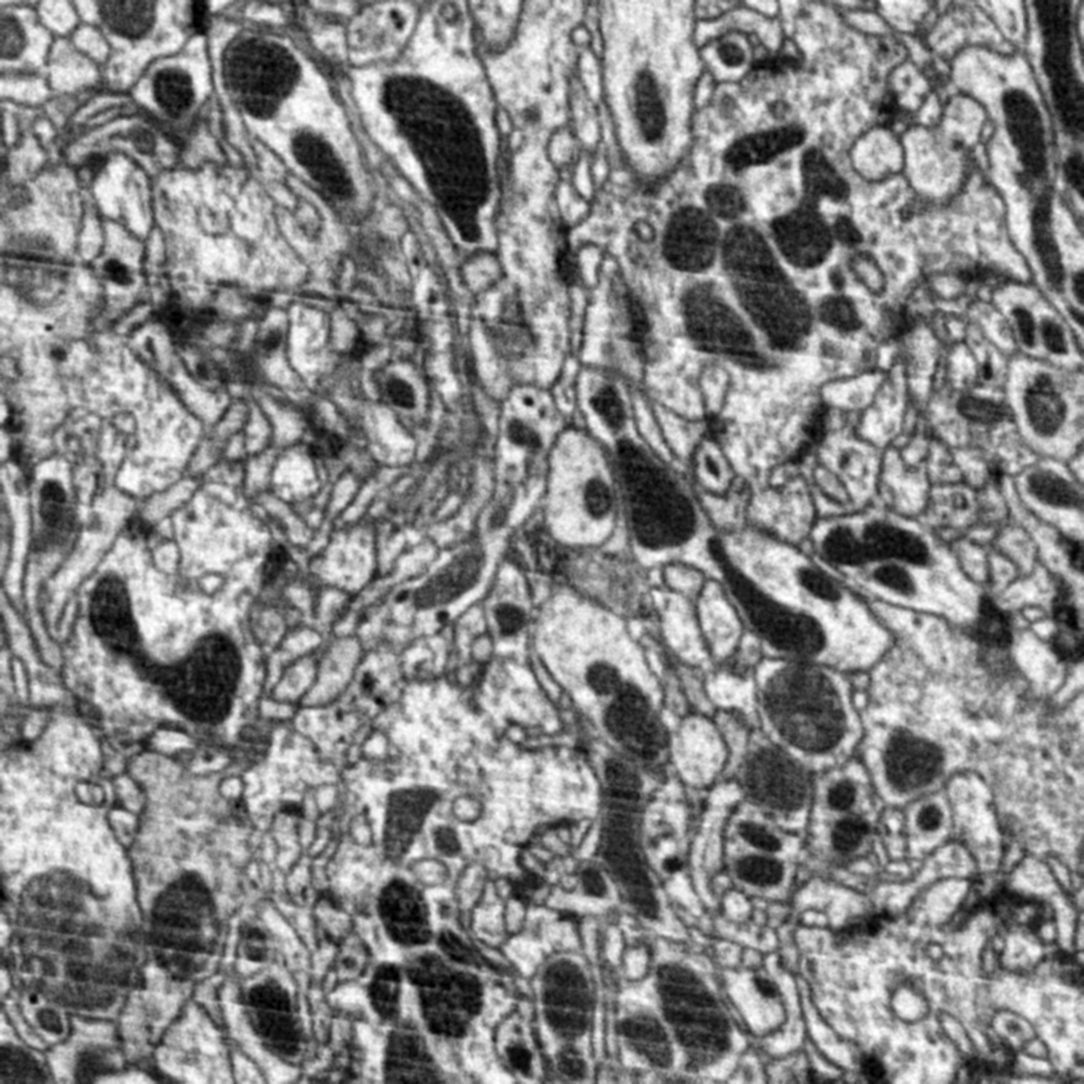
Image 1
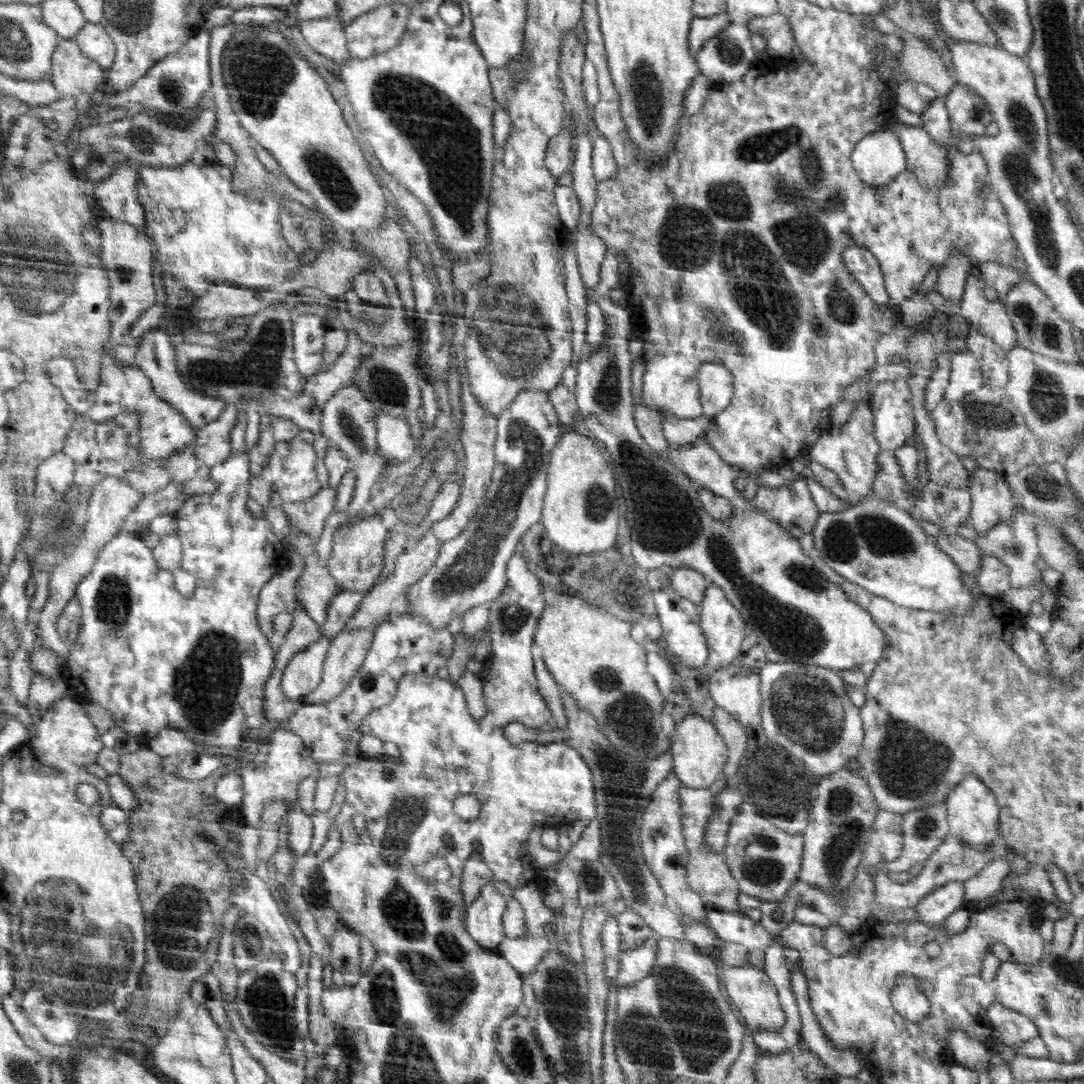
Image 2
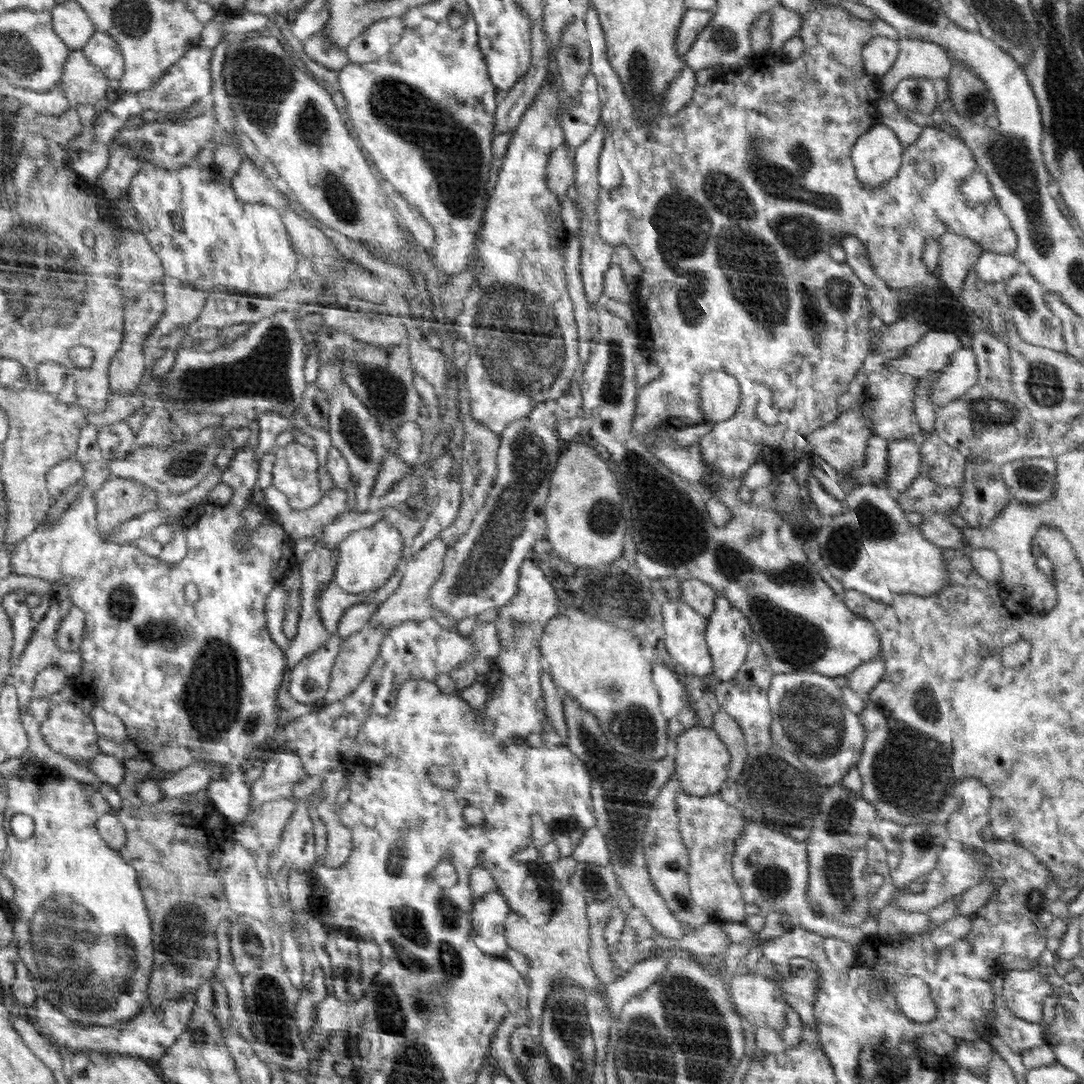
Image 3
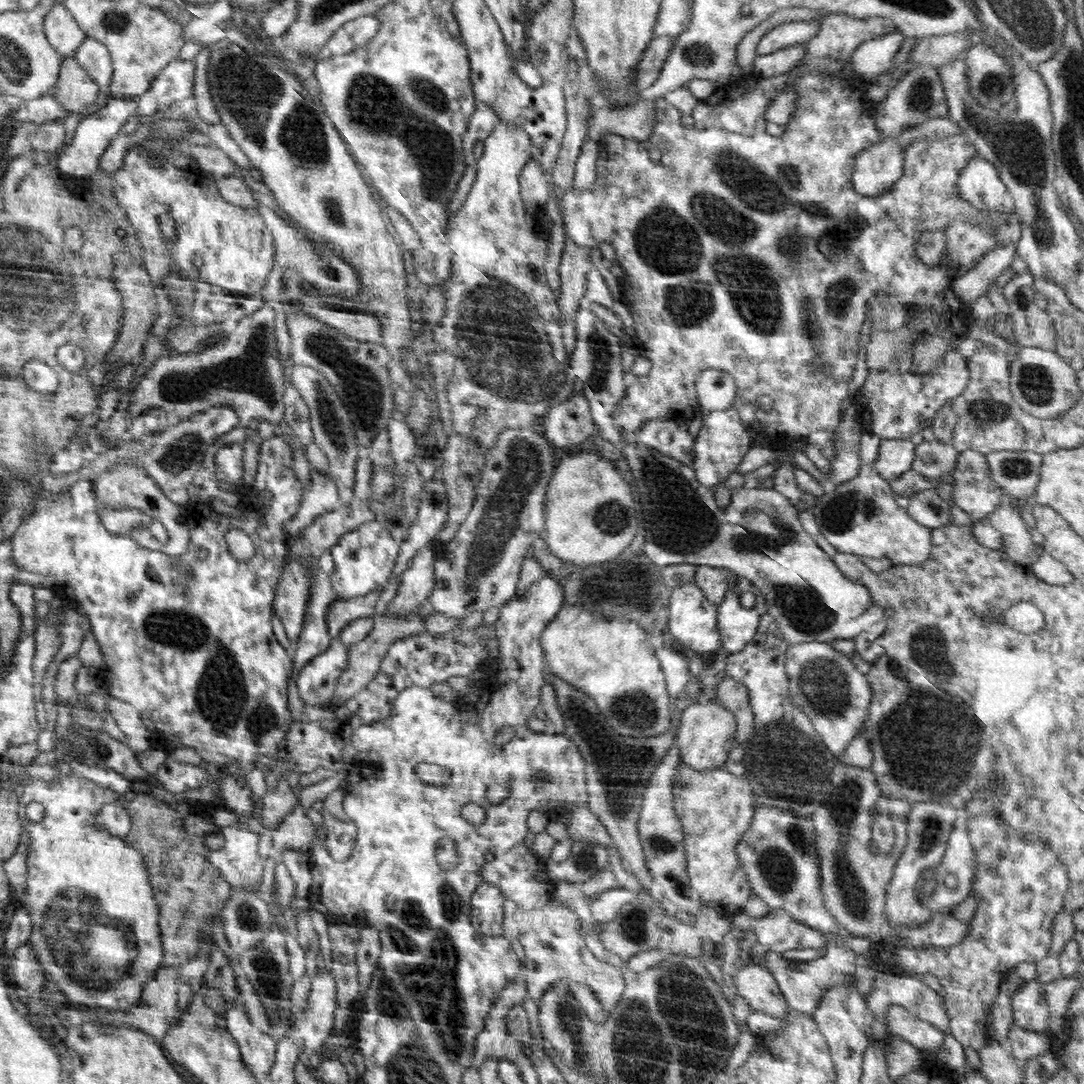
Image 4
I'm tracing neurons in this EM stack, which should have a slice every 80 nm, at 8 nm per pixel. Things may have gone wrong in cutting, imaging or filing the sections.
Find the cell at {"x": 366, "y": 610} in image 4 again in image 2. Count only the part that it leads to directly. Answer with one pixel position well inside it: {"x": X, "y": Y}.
{"x": 316, "y": 587}

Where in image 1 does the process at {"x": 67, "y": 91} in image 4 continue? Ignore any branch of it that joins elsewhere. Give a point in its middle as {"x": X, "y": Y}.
{"x": 69, "y": 71}

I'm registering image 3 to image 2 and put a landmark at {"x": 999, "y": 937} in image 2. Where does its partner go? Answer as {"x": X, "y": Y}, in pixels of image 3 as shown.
{"x": 1003, "y": 945}

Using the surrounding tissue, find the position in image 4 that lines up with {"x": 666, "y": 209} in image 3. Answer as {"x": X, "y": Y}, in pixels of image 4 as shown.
{"x": 652, "y": 229}

